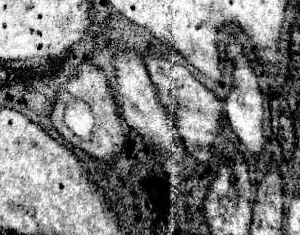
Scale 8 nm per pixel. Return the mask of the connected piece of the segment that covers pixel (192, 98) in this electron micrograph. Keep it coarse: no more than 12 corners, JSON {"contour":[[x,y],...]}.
{"contour":[[149,50],[141,60],[179,122],[187,152],[209,162],[225,108],[185,66]]}

